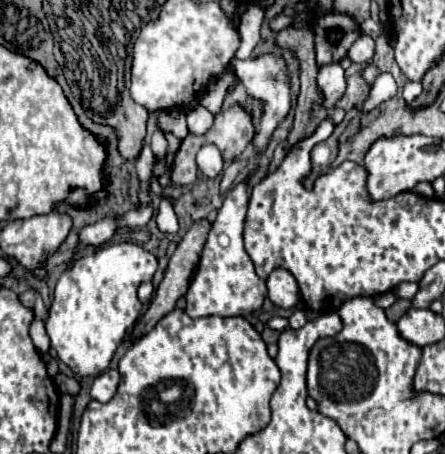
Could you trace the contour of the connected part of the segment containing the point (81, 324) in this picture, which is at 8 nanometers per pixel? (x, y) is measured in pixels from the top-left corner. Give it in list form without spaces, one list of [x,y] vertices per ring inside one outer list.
[[[114,243],[98,249],[92,255],[80,257],[72,261],[72,265],[58,277],[54,299],[48,311],[46,319],[46,331],[52,341],[52,347],[56,349],[58,357],[80,377],[98,377],[110,367],[110,361],[126,337],[126,333],[134,327],[134,323],[140,317],[142,303],[136,297],[136,289],[144,281],[152,281],[154,271],[158,267],[158,261],[152,253],[142,249],[136,243]]]

